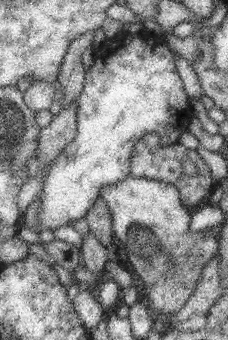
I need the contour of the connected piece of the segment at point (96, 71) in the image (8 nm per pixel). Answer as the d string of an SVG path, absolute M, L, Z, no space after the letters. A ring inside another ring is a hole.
M119 33L113 38L106 38L95 48L92 64L84 70L84 84L77 97L76 134L56 157L48 169L40 194L38 222L41 229L51 230L77 219L99 198L99 188L117 183L130 175L130 155L134 143L146 133L156 133L160 143L171 145L177 143L179 135L188 127L193 116L183 90L181 79L173 64L174 51L165 43L153 43L151 39L141 39L137 35Z

